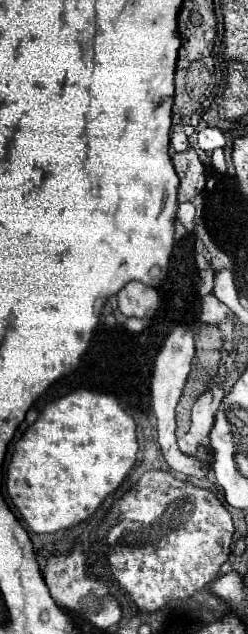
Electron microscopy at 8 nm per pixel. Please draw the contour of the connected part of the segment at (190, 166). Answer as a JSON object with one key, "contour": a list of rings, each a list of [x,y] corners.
{"contour":[[[189,147],[183,153],[173,153],[173,167],[179,177],[179,193],[177,193],[179,201],[191,201],[205,189],[207,169],[201,163],[195,149]]]}

